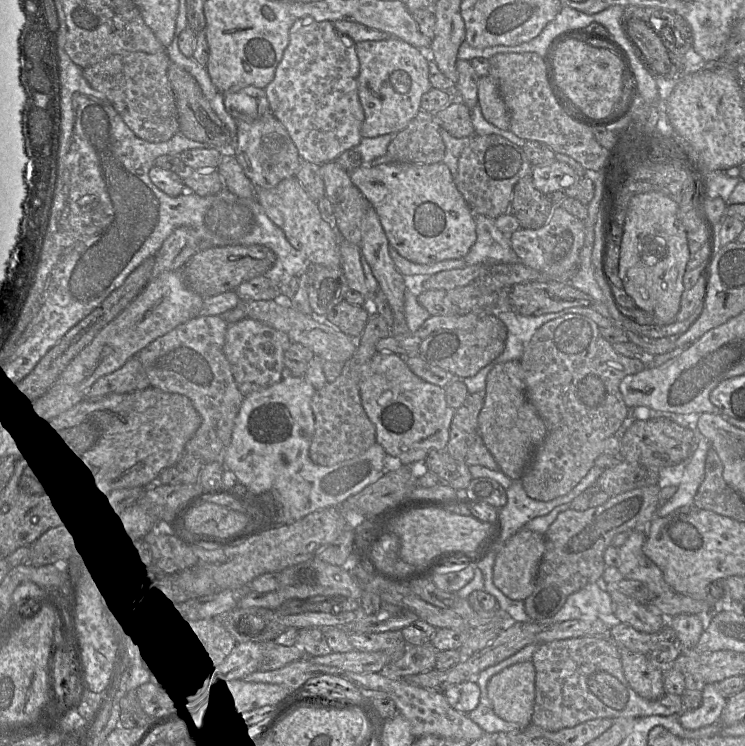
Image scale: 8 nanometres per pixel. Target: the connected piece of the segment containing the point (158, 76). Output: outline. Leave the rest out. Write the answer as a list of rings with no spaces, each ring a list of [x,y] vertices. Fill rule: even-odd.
[[[165,49],[154,54],[123,52],[83,69],[83,76],[109,100],[136,136],[152,143],[165,142],[179,131],[175,96],[167,75],[170,62]]]

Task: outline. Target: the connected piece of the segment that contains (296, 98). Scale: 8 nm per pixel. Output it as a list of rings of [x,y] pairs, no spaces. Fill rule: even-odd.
[[[304,17],[302,19],[296,19],[290,28],[288,46],[283,53],[281,61],[276,67],[273,80],[266,86],[264,90],[269,102],[270,112],[280,121],[288,132],[302,161],[316,165],[322,165],[327,162],[335,161],[337,157],[344,151],[356,148],[362,139],[361,128],[364,122],[364,111],[358,97],[358,76],[360,64],[357,57],[355,44],[356,43],[353,42],[348,36],[337,32],[333,23],[329,21],[318,22],[311,17]]]

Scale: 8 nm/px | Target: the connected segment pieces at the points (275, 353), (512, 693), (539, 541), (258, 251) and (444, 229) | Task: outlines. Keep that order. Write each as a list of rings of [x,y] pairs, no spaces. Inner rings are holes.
[[[250,318],[228,325],[223,352],[243,396],[282,380],[281,372],[285,367],[284,353],[291,342],[286,333]]]
[[[532,661],[513,664],[491,677],[487,684],[488,697],[497,716],[516,723],[524,730],[531,724],[535,702],[536,672]]]
[[[526,528],[520,529],[502,545],[496,554],[493,565],[495,586],[508,598],[524,601],[534,590],[538,567],[544,551],[544,535]]]
[[[260,244],[212,246],[195,253],[180,269],[185,286],[203,298],[234,291],[242,282],[264,274],[276,261],[275,253]]]
[[[391,162],[377,166],[362,164],[349,176],[352,184],[375,209],[389,245],[405,259],[423,265],[463,259],[475,243],[475,214],[458,191],[449,168],[443,162],[435,164]]]

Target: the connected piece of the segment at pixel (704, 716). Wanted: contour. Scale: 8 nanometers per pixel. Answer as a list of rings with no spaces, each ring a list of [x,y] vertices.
[[[706,683],[701,694],[702,704],[699,708],[680,714],[679,721],[687,730],[697,730],[715,723],[727,704],[728,699],[719,692],[717,684]]]

